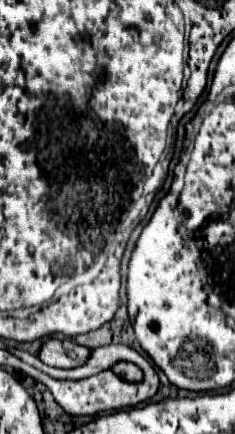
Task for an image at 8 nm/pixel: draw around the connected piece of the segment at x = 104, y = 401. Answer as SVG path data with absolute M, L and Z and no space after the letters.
M147 363L147 375L143 377L141 383L129 383L117 377L113 371L101 371L93 377L79 379L79 381L59 381L51 377L51 393L55 401L69 413L69 415L97 415L103 411L117 411L123 407L133 407L137 403L143 403L151 399L157 393L159 387L159 377L155 369Z

